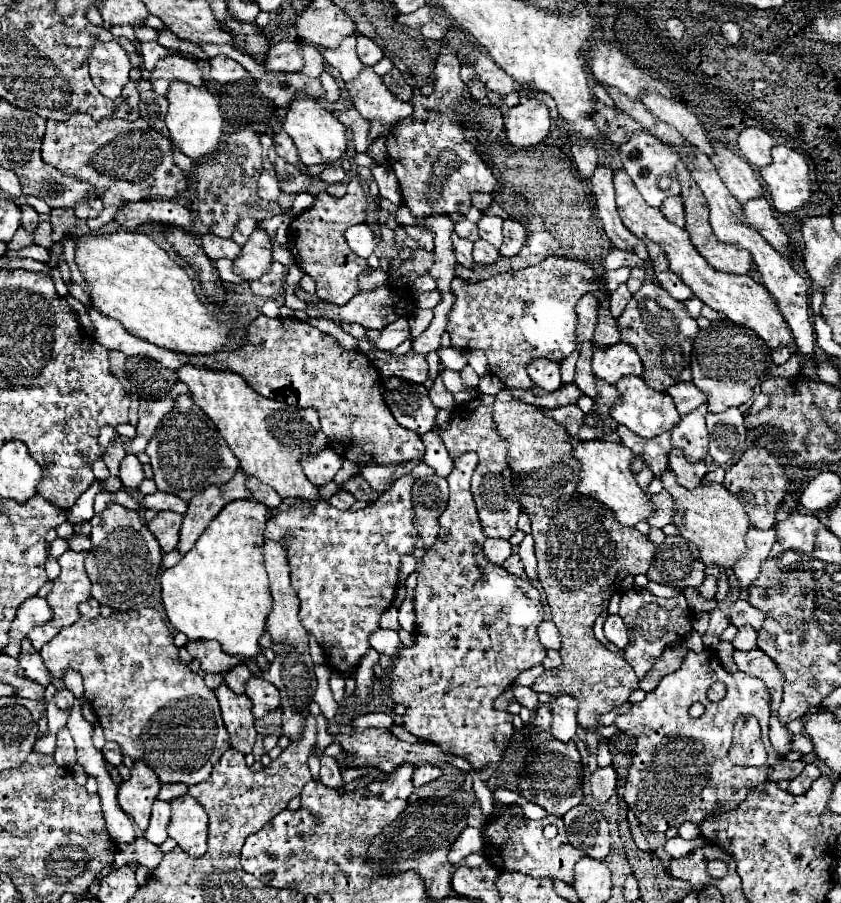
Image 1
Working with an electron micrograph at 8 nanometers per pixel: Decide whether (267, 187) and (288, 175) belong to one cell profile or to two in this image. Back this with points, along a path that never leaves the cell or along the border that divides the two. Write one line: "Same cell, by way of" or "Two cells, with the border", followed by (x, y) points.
Two cells, with the border (268, 157), (270, 159), (270, 162), (272, 162), (274, 168), (276, 169), (281, 191)

